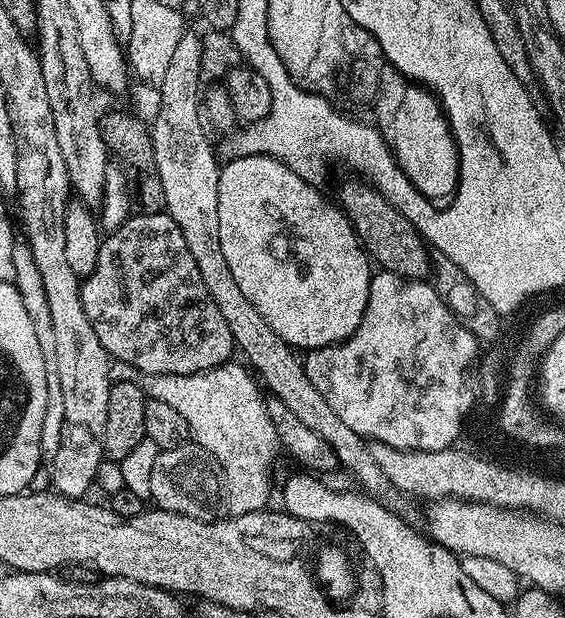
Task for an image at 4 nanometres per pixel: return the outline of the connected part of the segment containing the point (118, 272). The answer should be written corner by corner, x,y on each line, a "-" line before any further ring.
164,212
134,213
102,241
93,273
81,282
81,299
83,312
87,312
87,320
91,320
91,328
95,328
95,336
99,336
99,344
103,344
110,359
118,358
141,374
194,374
221,366
234,357
231,328
227,328
223,312
215,308
179,224

